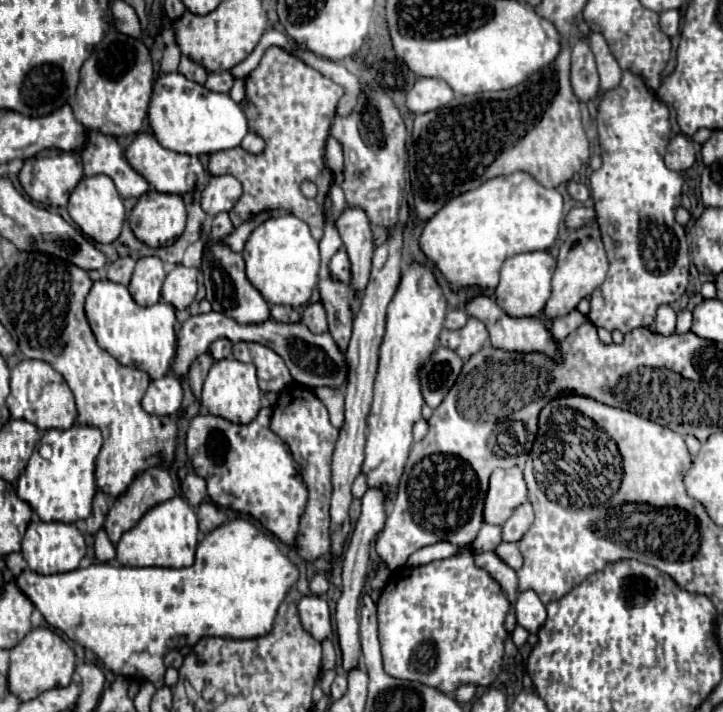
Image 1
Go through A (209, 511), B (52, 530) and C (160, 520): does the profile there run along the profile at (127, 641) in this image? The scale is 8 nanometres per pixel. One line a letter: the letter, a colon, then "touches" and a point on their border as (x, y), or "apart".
A: touches (215, 528)
B: touches (52, 573)
C: touches (188, 565)

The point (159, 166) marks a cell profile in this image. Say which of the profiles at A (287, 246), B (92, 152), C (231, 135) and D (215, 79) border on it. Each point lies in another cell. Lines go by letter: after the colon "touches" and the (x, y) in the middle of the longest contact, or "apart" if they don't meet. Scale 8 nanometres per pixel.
A: apart
B: touches (135, 169)
C: touches (172, 149)
D: apart

